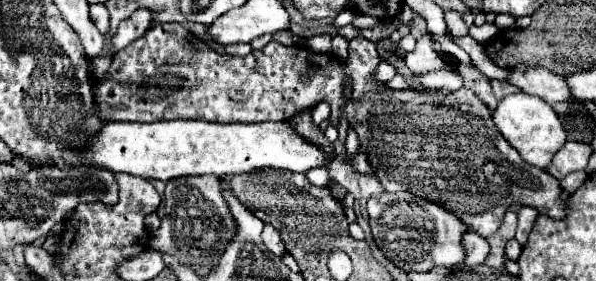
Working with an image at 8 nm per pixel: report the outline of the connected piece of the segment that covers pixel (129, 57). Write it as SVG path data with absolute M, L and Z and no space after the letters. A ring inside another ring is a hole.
M162 23L162 25L154 25L150 27L140 39L136 39L134 43L130 43L128 47L124 47L122 51L118 51L114 55L114 61L106 73L106 77L102 81L96 81L94 85L94 99L100 107L100 117L104 121L144 121L144 123L154 123L154 121L160 121L160 119L202 119L202 121L214 121L214 123L262 123L262 121L290 121L294 119L298 113L302 111L308 111L312 107L316 107L320 101L328 101L330 103L330 119L328 123L334 125L334 127L340 127L340 121L346 119L350 127L354 127L356 135L358 135L358 143L360 143L360 149L366 153L368 161L370 161L370 167L374 171L374 175L380 179L380 183L384 185L386 191L390 193L398 193L398 191L408 191L412 195L418 195L422 199L430 199L432 203L438 203L442 207L446 207L452 215L456 215L458 219L462 219L462 223L466 223L466 227L482 237L490 237L492 233L498 231L502 219L504 219L504 213L510 209L512 203L522 203L522 205L530 205L530 207L536 207L540 213L544 215L550 215L554 219L560 219L564 215L564 209L566 209L566 203L560 201L560 183L558 179L554 179L550 173L538 169L538 167L530 167L526 165L526 161L522 161L522 157L518 155L518 151L514 151L514 147L510 147L510 143L506 143L506 139L502 139L502 133L494 127L494 121L492 121L492 113L490 109L468 89L468 87L462 87L458 91L452 91L452 93L442 93L442 91L418 91L418 89L388 89L386 83L380 83L374 79L374 73L376 73L376 67L380 63L380 57L376 53L376 45L364 37L354 37L350 41L350 47L348 47L348 59L338 59L338 57L332 57L328 53L316 53L312 49L306 49L306 47L286 47L286 45L280 45L278 41L270 41L264 49L260 51L252 51L248 57L230 57L230 55L224 55L220 51L216 51L214 47L210 47L206 41L202 41L200 37L192 35L188 29L184 29L180 23ZM346 81L352 83L352 91L350 95L346 95ZM410 115L420 115L424 121L420 123L414 123L414 125L404 125L408 121Z

